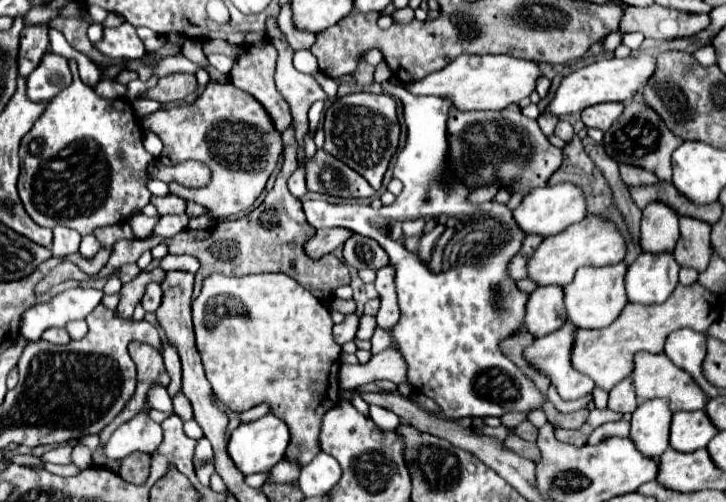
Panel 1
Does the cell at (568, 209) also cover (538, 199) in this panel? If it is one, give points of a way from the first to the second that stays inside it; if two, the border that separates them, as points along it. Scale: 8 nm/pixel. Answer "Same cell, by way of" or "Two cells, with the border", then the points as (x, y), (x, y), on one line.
Same cell, by way of (553, 196)

